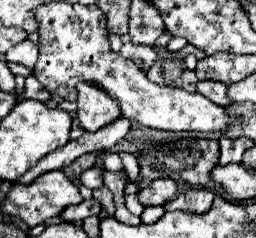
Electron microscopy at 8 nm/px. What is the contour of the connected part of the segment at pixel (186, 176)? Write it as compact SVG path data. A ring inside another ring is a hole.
M184 138L184 140L180 140L180 146L178 146L178 142L164 142L164 144L146 142L144 148L138 152L138 164L140 164L140 180L128 182L124 188L126 208L136 216L142 214L142 204L136 198L138 190L146 188L156 178L174 178L178 182L188 184L190 188L210 188L210 190L214 188L216 192L220 192L218 186L210 180L210 170L218 164L218 140Z

